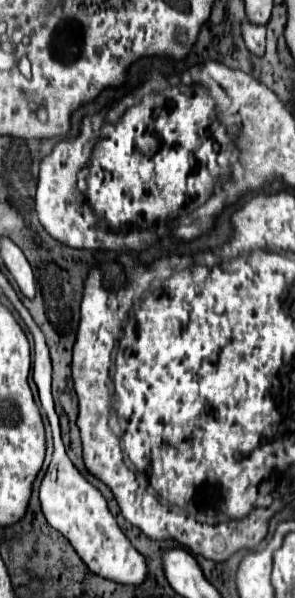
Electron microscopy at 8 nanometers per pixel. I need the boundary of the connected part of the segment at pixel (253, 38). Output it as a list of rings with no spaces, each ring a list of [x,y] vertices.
[[[244,21],[242,23],[242,35],[244,35],[244,41],[246,41],[248,51],[252,55],[256,55],[256,57],[262,57],[264,55],[264,49],[266,49],[266,29]]]

